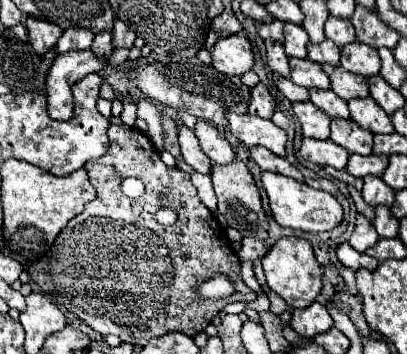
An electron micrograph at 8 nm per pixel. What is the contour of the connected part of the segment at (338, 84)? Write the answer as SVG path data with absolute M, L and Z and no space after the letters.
M324 64L322 68L330 76L332 90L340 98L350 100L350 98L366 98L368 96L368 80L364 76L358 76L354 72L344 72L342 66L332 66L332 64Z

